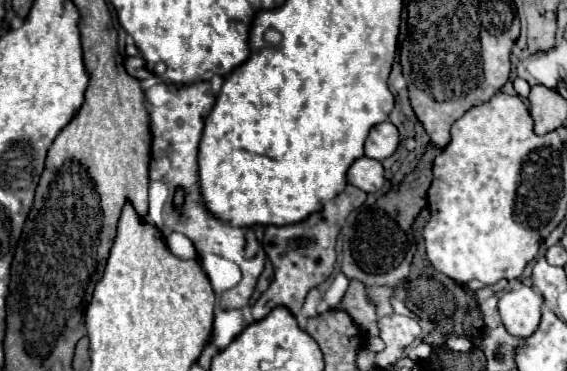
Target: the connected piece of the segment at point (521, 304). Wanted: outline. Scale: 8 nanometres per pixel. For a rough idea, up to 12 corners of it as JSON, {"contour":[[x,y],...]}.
{"contour":[[521,285],[499,299],[505,329],[521,339],[539,327],[543,297]]}

